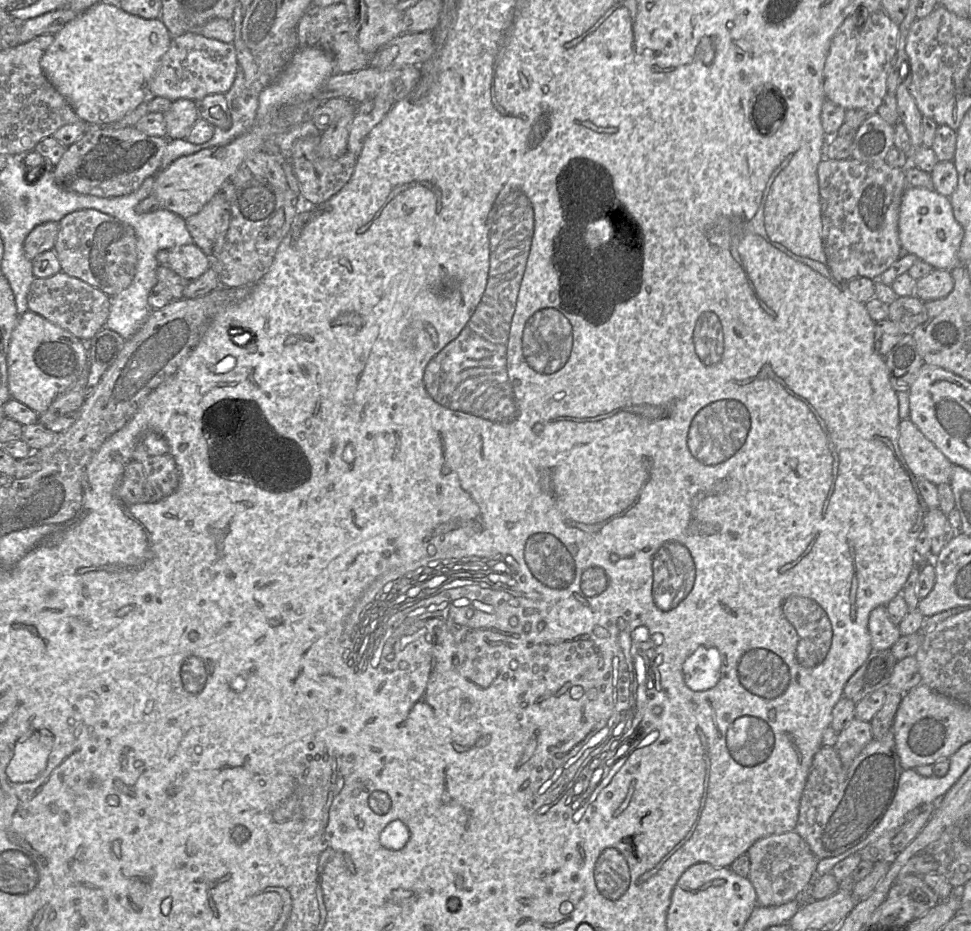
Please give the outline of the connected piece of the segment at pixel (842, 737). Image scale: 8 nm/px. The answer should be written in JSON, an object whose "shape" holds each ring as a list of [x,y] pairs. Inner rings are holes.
{"shape":[[[854,718],[838,735],[833,746],[844,766],[849,766],[854,758],[873,739],[870,722]]]}

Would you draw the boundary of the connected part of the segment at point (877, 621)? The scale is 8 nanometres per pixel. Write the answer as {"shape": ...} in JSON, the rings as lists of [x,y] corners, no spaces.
{"shape":[[[887,605],[878,606],[871,611],[868,630],[872,649],[875,650],[890,649],[901,636],[898,626],[889,618]]]}

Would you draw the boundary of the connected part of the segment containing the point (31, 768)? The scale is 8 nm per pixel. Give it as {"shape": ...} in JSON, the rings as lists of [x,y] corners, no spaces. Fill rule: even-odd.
{"shape":[[[37,731],[24,741],[17,742],[14,748],[14,754],[6,767],[7,777],[15,783],[34,781],[46,768],[46,763],[51,750],[52,739]]]}

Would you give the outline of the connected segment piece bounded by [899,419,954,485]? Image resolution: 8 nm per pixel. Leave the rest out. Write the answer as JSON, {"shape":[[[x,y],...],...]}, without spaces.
{"shape":[[[901,419],[899,426],[899,448],[916,478],[924,478],[935,485],[950,484],[954,464],[910,419]]]}

